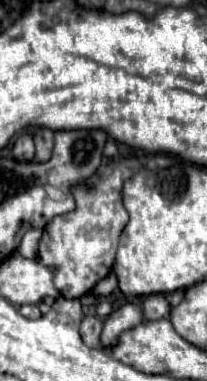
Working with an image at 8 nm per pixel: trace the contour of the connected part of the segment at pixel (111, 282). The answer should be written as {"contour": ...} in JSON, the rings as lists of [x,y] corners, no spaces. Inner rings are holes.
{"contour":[[[109,273],[109,277],[101,279],[101,281],[93,287],[93,293],[95,293],[97,297],[107,297],[107,295],[111,295],[115,289],[117,289],[117,279],[115,279],[113,273]]]}

